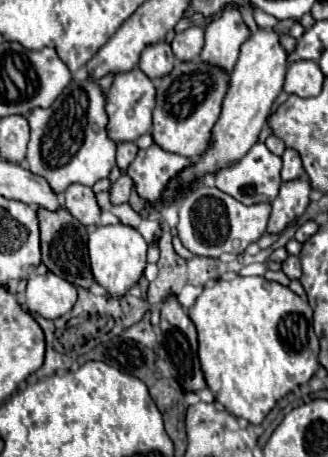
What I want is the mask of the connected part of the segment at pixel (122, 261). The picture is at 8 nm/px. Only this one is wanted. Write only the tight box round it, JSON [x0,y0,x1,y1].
[88,225,148,297]

